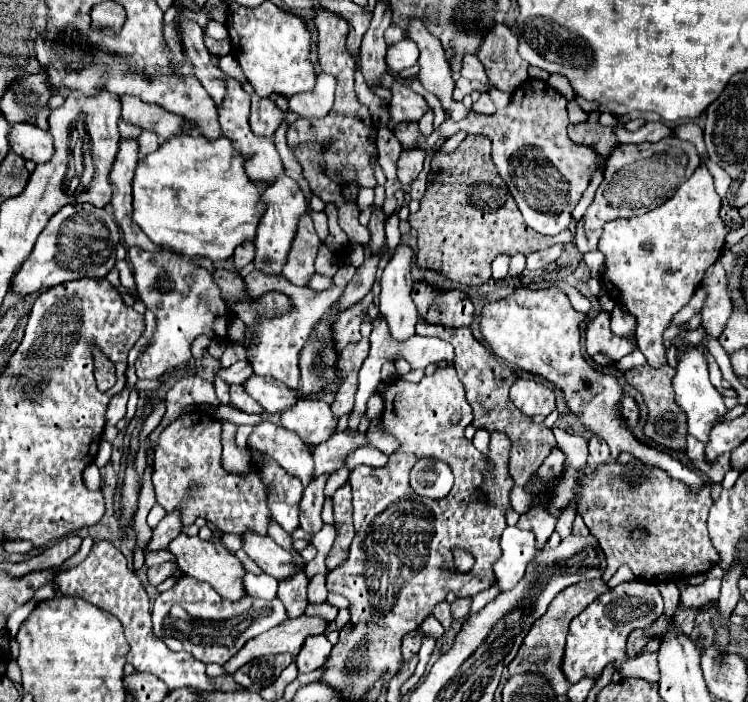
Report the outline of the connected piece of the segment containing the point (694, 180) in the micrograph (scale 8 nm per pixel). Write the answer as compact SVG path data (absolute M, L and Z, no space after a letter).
M701 163L695 169L695 173L673 193L673 197L657 209L629 219L615 219L603 227L603 235L597 245L599 251L605 255L605 271L601 273L601 281L607 293L637 319L637 347L651 367L667 365L663 333L667 325L673 321L673 317L689 303L705 271L719 259L723 251L725 235L729 233L729 229L725 229L719 217L719 207L721 199L715 193L713 175Z

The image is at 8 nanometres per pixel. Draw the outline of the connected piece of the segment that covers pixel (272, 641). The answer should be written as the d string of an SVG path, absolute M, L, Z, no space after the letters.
M301 615L297 619L287 619L275 629L247 641L247 645L235 657L231 657L231 661L223 667L227 673L235 673L239 667L257 657L277 655L283 651L289 651L293 657L296 657L309 635L321 635L327 631L327 627L329 621L323 617Z

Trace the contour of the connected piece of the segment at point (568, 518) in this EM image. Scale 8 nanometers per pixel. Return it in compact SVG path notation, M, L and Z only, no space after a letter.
M565 509L563 517L559 517L559 519L557 519L557 527L555 527L555 531L561 535L561 539L565 539L565 537L569 537L569 535L571 535L573 519L575 519L575 513L571 513L571 509Z

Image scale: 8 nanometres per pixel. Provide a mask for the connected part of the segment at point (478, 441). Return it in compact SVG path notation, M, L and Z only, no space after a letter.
M485 429L476 430L475 437L473 437L473 445L477 451L483 453L483 457L489 457L489 433Z

